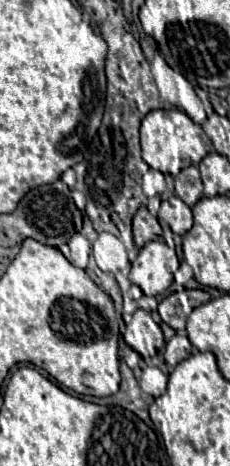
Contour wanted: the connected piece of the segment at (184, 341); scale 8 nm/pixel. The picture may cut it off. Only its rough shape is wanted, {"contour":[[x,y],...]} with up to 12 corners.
{"contour":[[184,334],[166,344],[164,360],[170,368],[192,354],[192,344]]}

